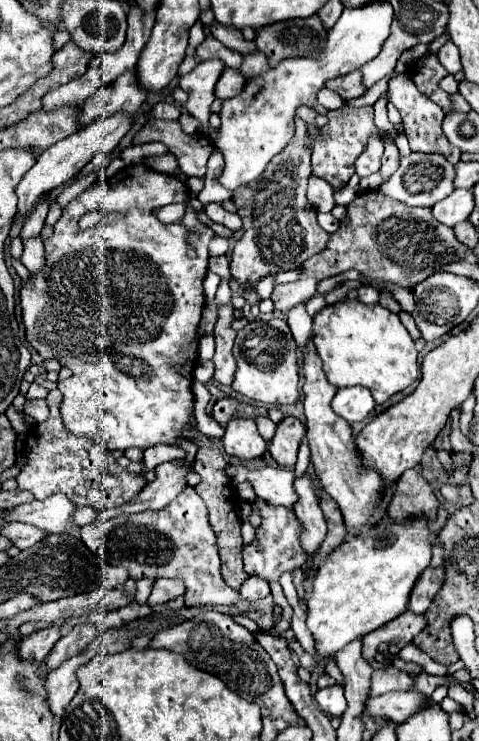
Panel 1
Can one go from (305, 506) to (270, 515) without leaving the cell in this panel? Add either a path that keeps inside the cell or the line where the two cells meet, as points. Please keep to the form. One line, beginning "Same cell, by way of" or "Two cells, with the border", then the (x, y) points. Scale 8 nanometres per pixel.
Two cells, with the border (293, 507), (297, 518), (299, 518), (303, 525), (301, 544), (308, 554), (307, 567)

